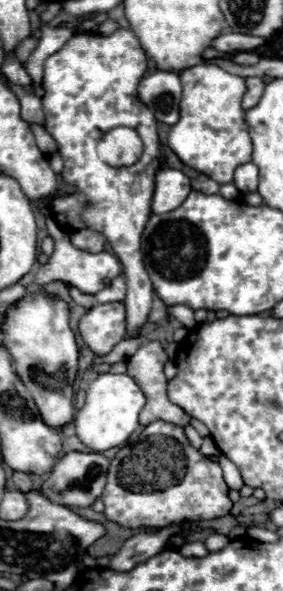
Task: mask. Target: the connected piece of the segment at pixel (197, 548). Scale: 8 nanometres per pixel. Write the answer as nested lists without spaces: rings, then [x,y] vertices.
[[[184,543],[184,545],[180,547],[180,553],[182,553],[184,557],[204,557],[208,551],[206,551],[204,543]]]

